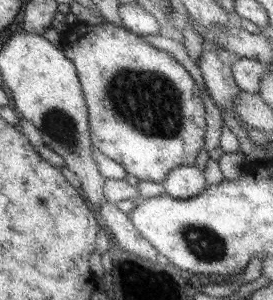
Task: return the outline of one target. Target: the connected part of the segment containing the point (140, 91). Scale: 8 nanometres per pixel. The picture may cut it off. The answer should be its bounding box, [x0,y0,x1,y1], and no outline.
[63,22,204,183]

